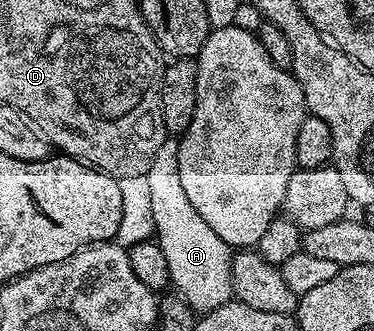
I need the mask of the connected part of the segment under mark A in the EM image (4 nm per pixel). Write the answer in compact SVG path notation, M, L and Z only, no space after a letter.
M168 138L156 150L150 163L150 169L144 177L146 196L150 199L150 220L154 223L153 235L160 250L164 250L164 259L168 262L170 283L180 293L183 300L194 309L195 313L205 314L216 310L231 299L230 245L200 218L199 212L188 202L184 186L180 183L180 158L178 140Z

